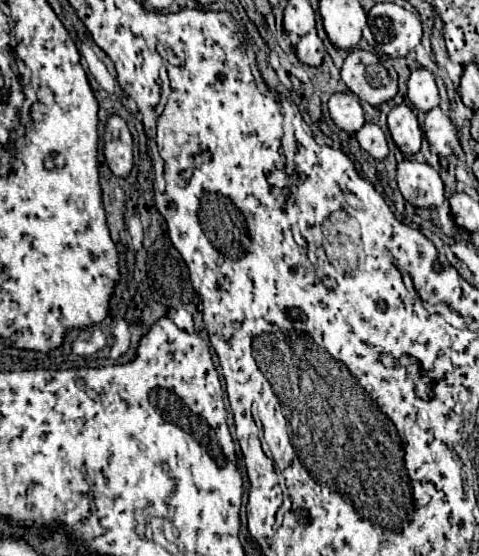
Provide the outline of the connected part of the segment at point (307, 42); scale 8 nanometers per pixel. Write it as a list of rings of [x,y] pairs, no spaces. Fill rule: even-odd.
[[[317,31],[303,35],[301,41],[295,45],[295,53],[297,53],[299,61],[305,65],[311,65],[311,67],[321,65],[323,55],[325,55],[325,47],[323,47],[323,41],[317,37]]]

